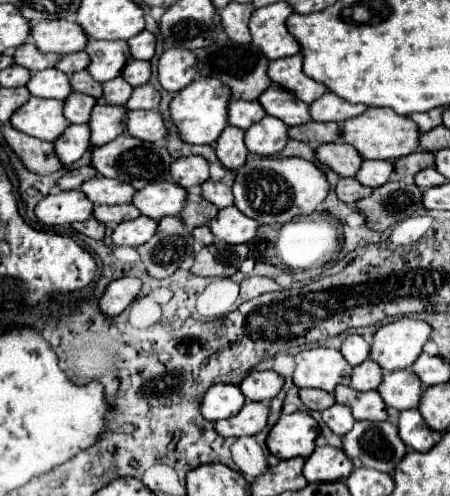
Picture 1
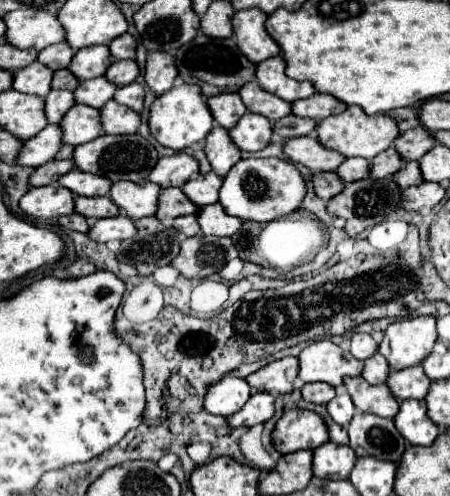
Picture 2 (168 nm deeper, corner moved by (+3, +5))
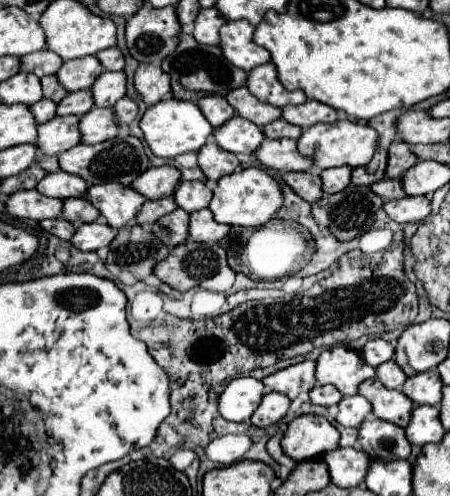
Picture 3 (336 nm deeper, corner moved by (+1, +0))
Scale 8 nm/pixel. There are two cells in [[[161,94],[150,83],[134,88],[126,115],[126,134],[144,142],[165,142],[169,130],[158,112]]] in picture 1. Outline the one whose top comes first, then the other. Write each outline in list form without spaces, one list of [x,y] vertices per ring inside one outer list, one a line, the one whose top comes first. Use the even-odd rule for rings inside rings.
[[[150,83],[134,88],[126,106],[128,110],[158,110],[161,94]]]
[[[130,110],[126,115],[126,134],[144,142],[165,142],[169,130],[158,110]]]

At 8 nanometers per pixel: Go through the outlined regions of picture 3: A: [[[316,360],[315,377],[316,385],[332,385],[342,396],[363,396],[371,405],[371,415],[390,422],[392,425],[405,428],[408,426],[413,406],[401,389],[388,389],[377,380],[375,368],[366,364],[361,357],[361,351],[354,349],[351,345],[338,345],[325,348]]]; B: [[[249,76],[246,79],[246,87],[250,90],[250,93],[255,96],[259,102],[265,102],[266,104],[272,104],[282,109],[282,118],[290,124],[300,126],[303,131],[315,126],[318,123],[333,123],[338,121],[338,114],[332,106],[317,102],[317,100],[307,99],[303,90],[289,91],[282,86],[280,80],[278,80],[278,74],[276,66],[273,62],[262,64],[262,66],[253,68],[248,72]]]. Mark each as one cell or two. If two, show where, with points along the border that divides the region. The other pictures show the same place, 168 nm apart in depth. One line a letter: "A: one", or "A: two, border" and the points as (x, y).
A: two, border (375, 377), (362, 381), (357, 386), (357, 394)
B: two, border (307, 99), (299, 104), (283, 105), (280, 108)

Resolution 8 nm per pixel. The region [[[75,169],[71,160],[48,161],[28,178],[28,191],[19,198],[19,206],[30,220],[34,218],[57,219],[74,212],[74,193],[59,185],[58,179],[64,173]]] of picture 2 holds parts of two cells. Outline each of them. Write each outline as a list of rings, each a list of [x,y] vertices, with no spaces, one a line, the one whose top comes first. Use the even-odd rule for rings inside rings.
[[[57,158],[48,161],[40,167],[34,168],[34,172],[28,178],[29,188],[43,187],[49,183],[58,182],[59,177],[75,169],[71,160],[57,160]]]
[[[57,182],[43,187],[28,188],[19,198],[19,206],[30,220],[34,218],[57,219],[74,212],[74,193]]]

